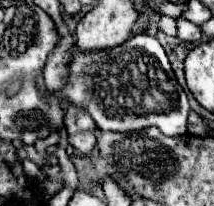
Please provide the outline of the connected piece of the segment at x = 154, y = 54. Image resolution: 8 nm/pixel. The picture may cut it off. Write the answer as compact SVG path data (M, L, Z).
M145 33L131 37L123 45L109 51L83 53L75 47L75 63L69 67L69 81L61 93L65 93L73 105L83 105L93 117L97 129L101 131L139 131L157 125L169 137L187 133L187 115L189 115L187 95L183 87L177 83L161 43Z

